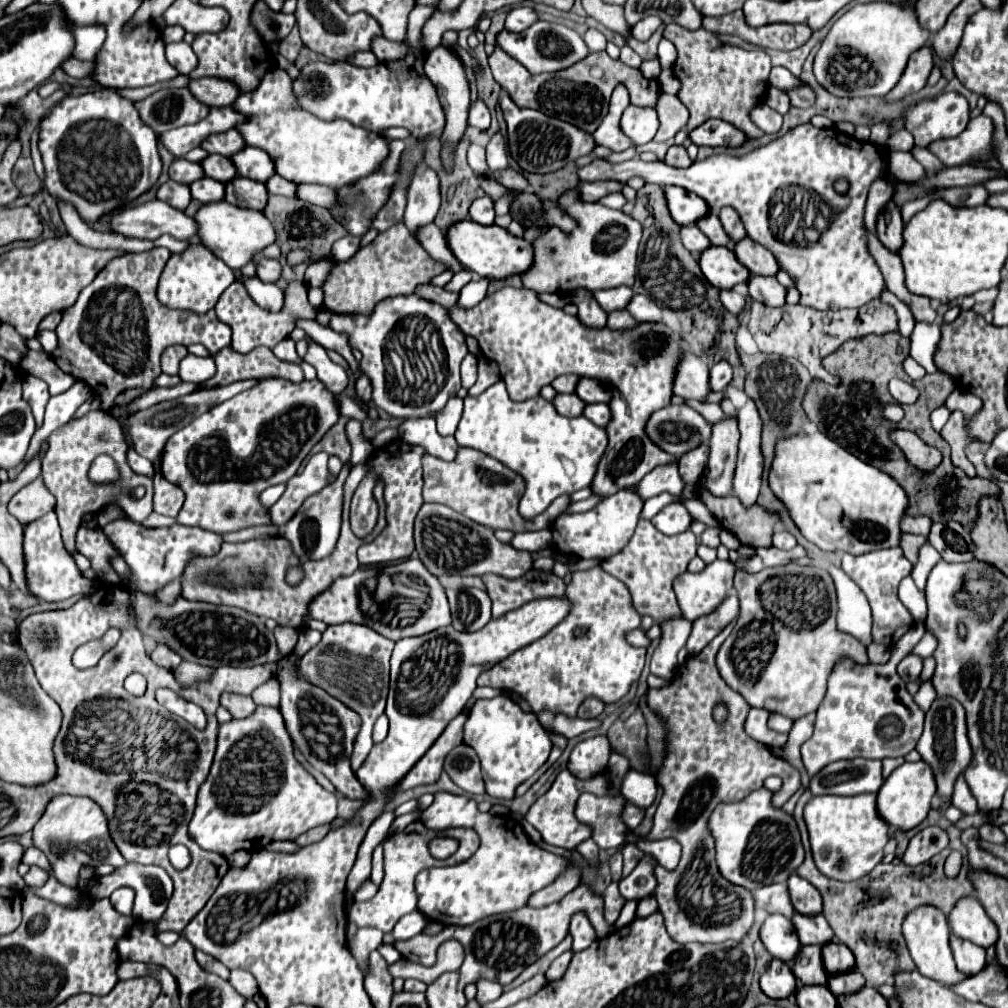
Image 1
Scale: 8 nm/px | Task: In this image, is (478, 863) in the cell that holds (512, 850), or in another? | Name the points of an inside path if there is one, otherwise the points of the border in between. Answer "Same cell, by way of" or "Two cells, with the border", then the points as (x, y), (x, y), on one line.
Same cell, by way of (490, 853)

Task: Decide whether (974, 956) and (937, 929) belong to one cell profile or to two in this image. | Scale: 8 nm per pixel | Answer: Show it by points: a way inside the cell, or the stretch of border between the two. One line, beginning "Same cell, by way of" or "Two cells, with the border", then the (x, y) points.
Two cells, with the border (951, 932), (949, 944), (951, 945), (957, 968), (964, 975), (968, 975), (968, 977)

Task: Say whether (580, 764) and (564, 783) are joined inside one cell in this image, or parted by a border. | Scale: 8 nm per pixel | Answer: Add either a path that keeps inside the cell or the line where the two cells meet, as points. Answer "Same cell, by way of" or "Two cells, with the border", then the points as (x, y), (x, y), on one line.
Two cells, with the border (566, 768), (569, 769), (573, 776), (581, 780), (594, 778), (605, 771)

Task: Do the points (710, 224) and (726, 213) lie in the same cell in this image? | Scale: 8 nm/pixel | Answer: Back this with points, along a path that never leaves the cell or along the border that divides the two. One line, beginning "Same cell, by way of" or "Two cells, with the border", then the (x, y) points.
Two cells, with the border (718, 213), (719, 220), (723, 225), (723, 230), (725, 230), (727, 236), (730, 236), (730, 239), (732, 240), (733, 244)

